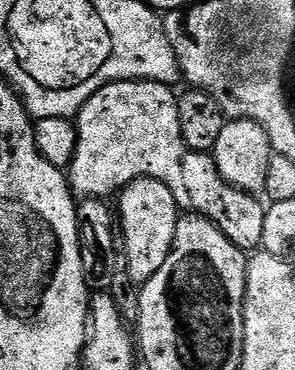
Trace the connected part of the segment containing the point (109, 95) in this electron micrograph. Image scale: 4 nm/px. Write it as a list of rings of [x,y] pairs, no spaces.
[[[111,82],[108,86],[103,86],[94,96],[90,96],[90,100],[86,100],[86,104],[81,108],[78,117],[75,119],[76,135],[78,136],[78,144],[71,166],[66,171],[68,185],[72,187],[73,195],[79,196],[81,199],[99,198],[108,200],[119,195],[125,186],[129,186],[134,180],[139,178],[153,178],[162,184],[166,184],[166,188],[170,188],[170,192],[174,196],[177,207],[181,211],[189,214],[200,214],[206,220],[210,220],[222,232],[222,236],[226,236],[226,240],[230,240],[230,244],[234,244],[242,251],[256,252],[262,247],[262,231],[266,228],[266,206],[263,201],[255,194],[246,194],[244,191],[234,188],[223,178],[216,167],[216,159],[211,153],[201,152],[199,150],[191,150],[186,144],[186,140],[182,136],[182,128],[178,120],[178,98],[177,95],[164,86],[160,82]]]

